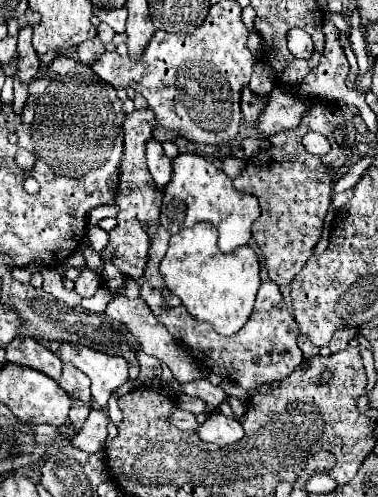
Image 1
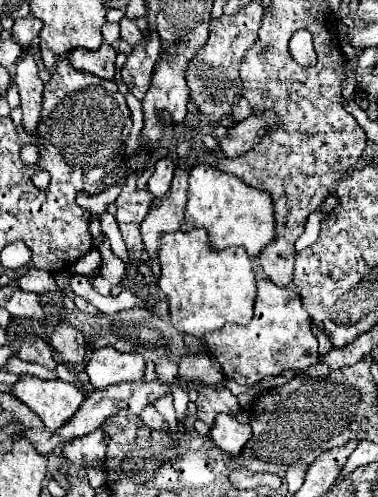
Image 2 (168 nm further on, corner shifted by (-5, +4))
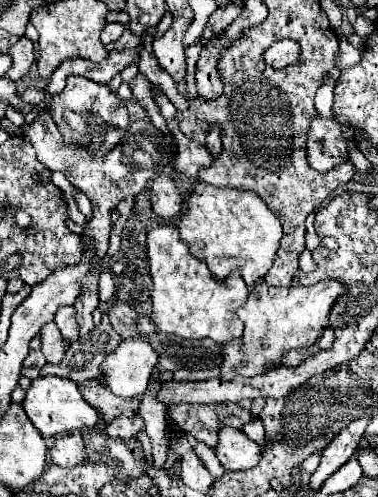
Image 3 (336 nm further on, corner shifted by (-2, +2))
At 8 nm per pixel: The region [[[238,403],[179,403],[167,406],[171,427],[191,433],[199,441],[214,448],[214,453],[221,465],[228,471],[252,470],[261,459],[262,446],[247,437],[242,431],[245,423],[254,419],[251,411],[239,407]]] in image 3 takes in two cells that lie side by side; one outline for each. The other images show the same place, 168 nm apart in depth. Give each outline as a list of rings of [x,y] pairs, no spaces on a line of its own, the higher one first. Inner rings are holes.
[[[179,403],[167,406],[171,427],[191,433],[199,441],[214,448],[218,432],[223,426],[242,429],[245,423],[254,419],[251,411],[239,407],[238,403]]]
[[[223,426],[218,432],[214,453],[228,471],[252,470],[261,459],[262,446],[247,437],[242,429]]]

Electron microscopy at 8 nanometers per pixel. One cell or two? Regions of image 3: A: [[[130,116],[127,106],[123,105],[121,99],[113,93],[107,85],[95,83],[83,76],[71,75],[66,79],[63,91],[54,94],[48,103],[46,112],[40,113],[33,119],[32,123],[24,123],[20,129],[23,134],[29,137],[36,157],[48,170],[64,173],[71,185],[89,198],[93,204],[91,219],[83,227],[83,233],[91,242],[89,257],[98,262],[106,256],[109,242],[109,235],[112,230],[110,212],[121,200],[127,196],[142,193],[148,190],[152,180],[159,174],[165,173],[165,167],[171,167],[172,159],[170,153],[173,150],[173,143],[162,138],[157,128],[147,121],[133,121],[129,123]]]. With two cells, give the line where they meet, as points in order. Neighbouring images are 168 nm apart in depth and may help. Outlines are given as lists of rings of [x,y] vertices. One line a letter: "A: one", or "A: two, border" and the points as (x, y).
A: two, border (45, 112), (51, 116), (66, 147), (84, 150), (95, 157), (106, 156), (130, 123)

